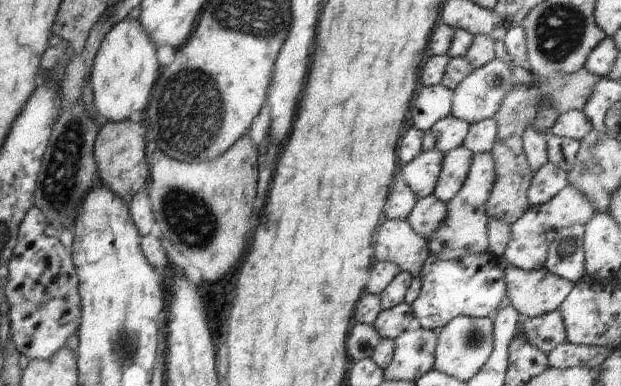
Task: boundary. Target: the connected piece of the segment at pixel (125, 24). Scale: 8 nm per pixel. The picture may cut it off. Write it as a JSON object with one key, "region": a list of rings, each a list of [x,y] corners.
{"region":[[[126,17],[115,24],[105,35],[90,74],[94,103],[100,119],[105,122],[120,123],[131,120],[133,113],[145,113],[151,91],[160,79],[161,68],[154,44],[139,21]]]}

